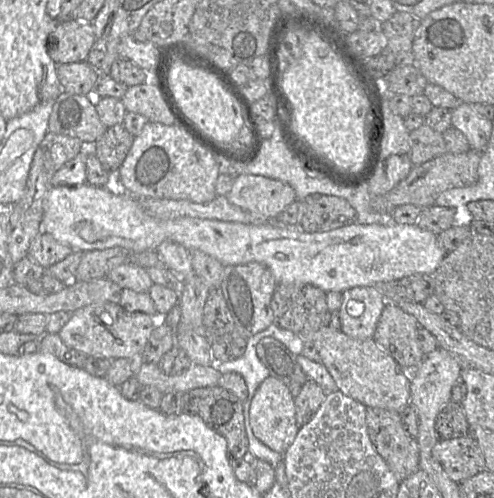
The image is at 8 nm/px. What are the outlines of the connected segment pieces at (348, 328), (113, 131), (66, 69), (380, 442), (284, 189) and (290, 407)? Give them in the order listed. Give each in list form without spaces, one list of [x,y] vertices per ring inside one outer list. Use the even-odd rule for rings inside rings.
[[[353,287],[343,291],[338,310],[341,331],[356,340],[372,339],[386,302],[379,287]]]
[[[119,124],[108,128],[88,149],[96,155],[107,171],[114,172],[119,170],[125,160],[134,138],[123,124]]]
[[[87,61],[58,64],[57,74],[63,91],[92,96],[99,83],[99,72]]]
[[[366,407],[366,425],[371,443],[399,481],[419,469],[419,447],[404,428],[400,414]]]
[[[248,174],[234,179],[226,197],[231,204],[257,215],[261,220],[276,220],[287,206],[296,201],[295,190],[289,184]]]
[[[269,376],[259,385],[249,408],[250,425],[255,437],[280,454],[286,452],[300,429],[296,423],[294,399],[285,383]]]

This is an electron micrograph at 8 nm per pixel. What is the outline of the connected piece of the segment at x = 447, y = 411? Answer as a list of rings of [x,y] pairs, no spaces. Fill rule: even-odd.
[[[449,401],[437,414],[435,431],[440,440],[461,438],[471,435],[465,412],[461,403]]]

